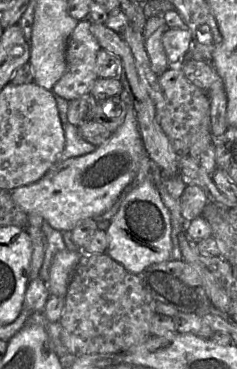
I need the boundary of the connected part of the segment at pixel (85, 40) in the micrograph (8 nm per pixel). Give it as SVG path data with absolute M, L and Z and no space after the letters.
M90 19L79 20L66 42L66 68L52 92L71 101L91 93L96 79L96 57L101 49L92 34Z

